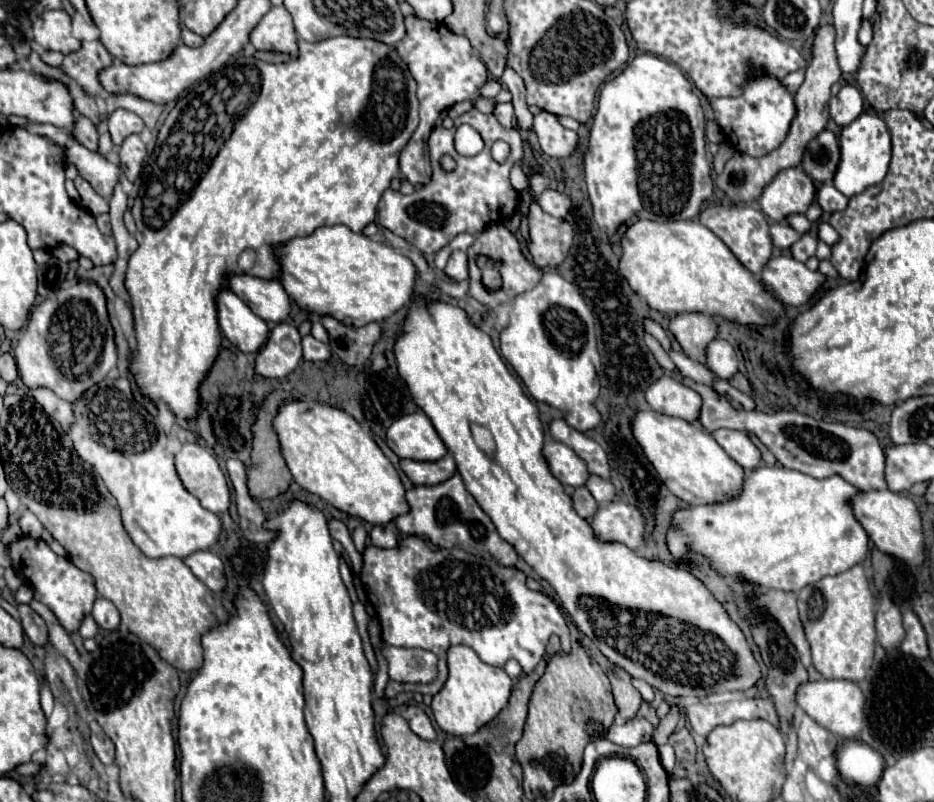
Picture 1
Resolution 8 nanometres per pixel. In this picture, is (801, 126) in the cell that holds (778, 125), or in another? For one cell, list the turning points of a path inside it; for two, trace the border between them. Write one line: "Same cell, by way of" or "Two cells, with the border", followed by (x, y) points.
Two cells, with the border (735, 152), (745, 153), (752, 157), (763, 157), (778, 149), (786, 140), (792, 121), (797, 113), (794, 99), (795, 94)

